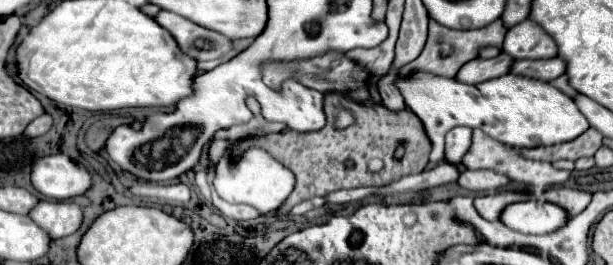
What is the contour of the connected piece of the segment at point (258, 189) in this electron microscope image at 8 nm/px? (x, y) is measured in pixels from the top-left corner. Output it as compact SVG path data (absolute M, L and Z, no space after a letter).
M249 148L245 152L245 162L233 162L233 188L223 188L223 200L233 204L255 206L261 214L275 212L295 188L295 176L281 162L275 162L261 148Z

